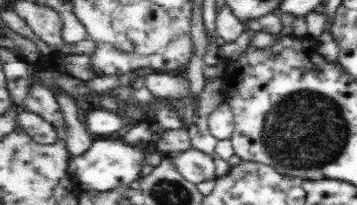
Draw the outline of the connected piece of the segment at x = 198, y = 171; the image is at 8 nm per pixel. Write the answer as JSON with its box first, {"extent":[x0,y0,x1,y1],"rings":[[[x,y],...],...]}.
{"extent":[171,149,214,184],"rings":[[[188,149],[171,155],[177,171],[189,181],[197,184],[205,179],[214,180],[213,156],[197,149]]]}

